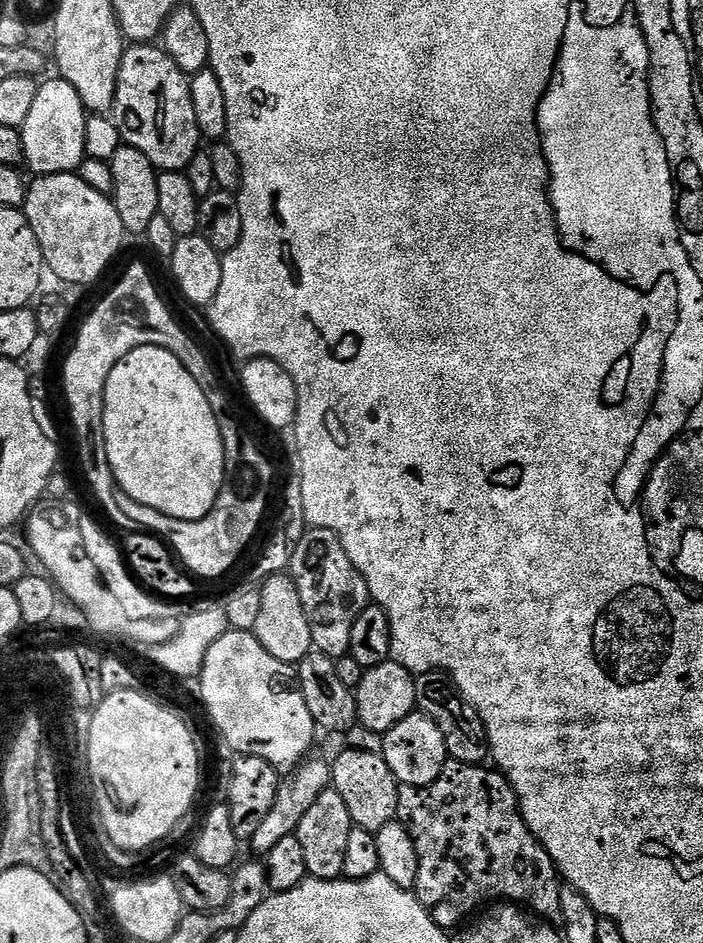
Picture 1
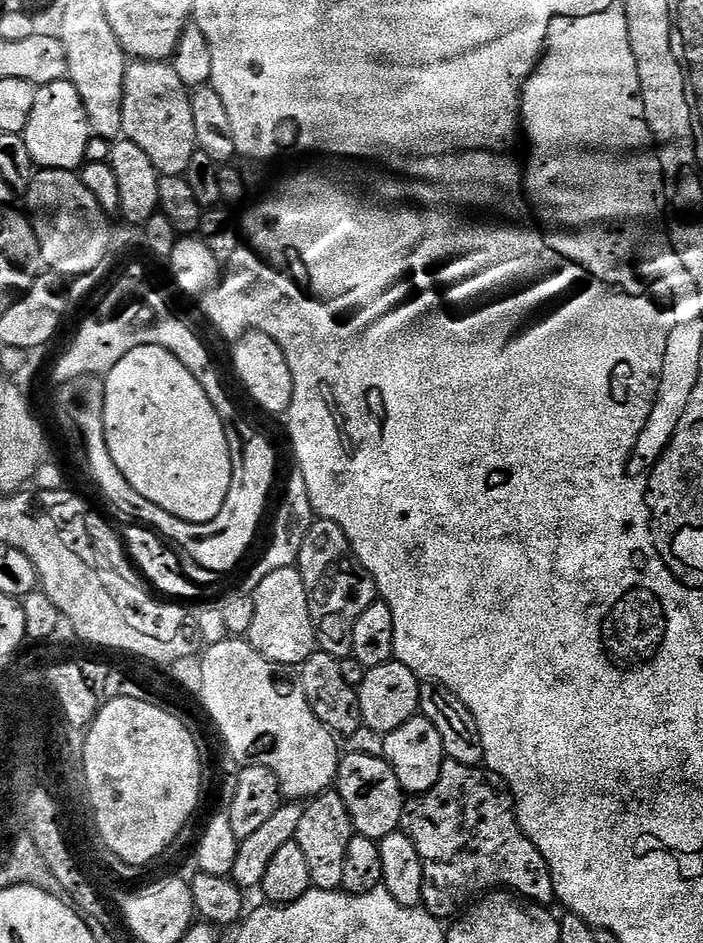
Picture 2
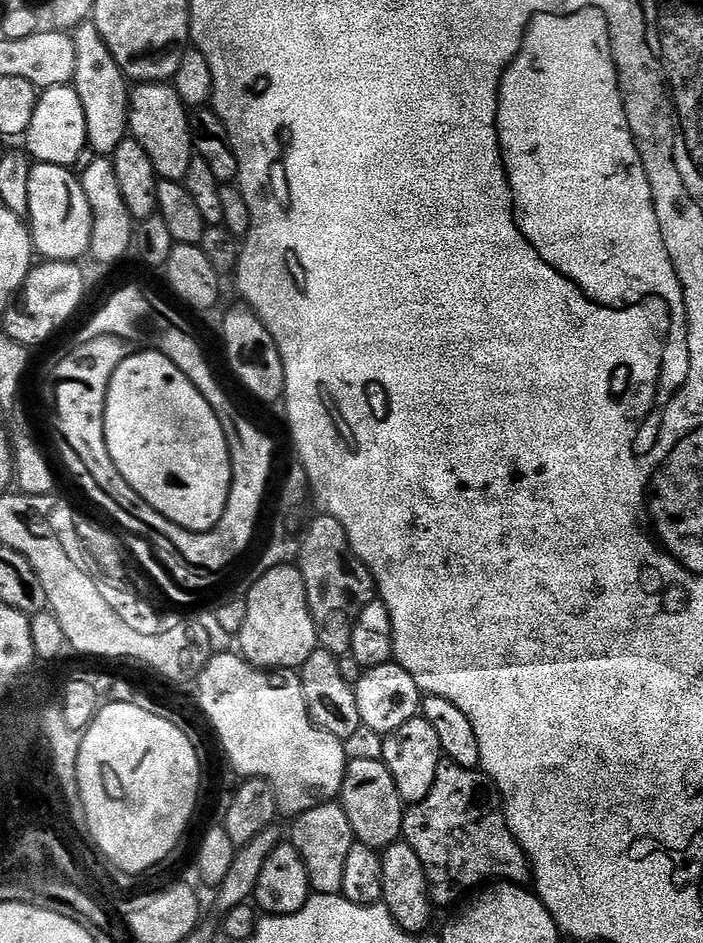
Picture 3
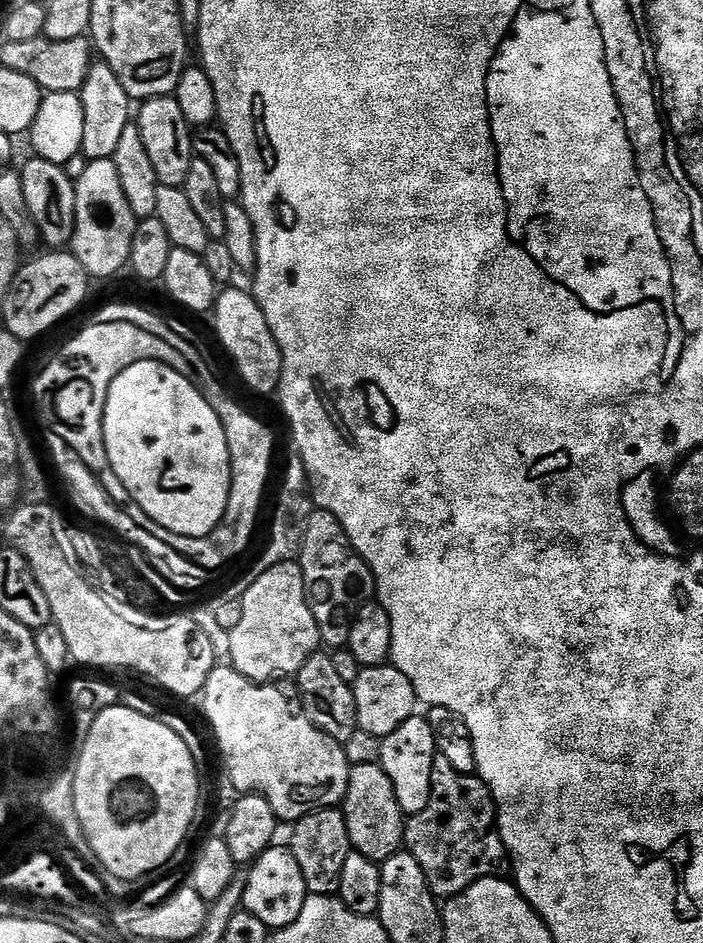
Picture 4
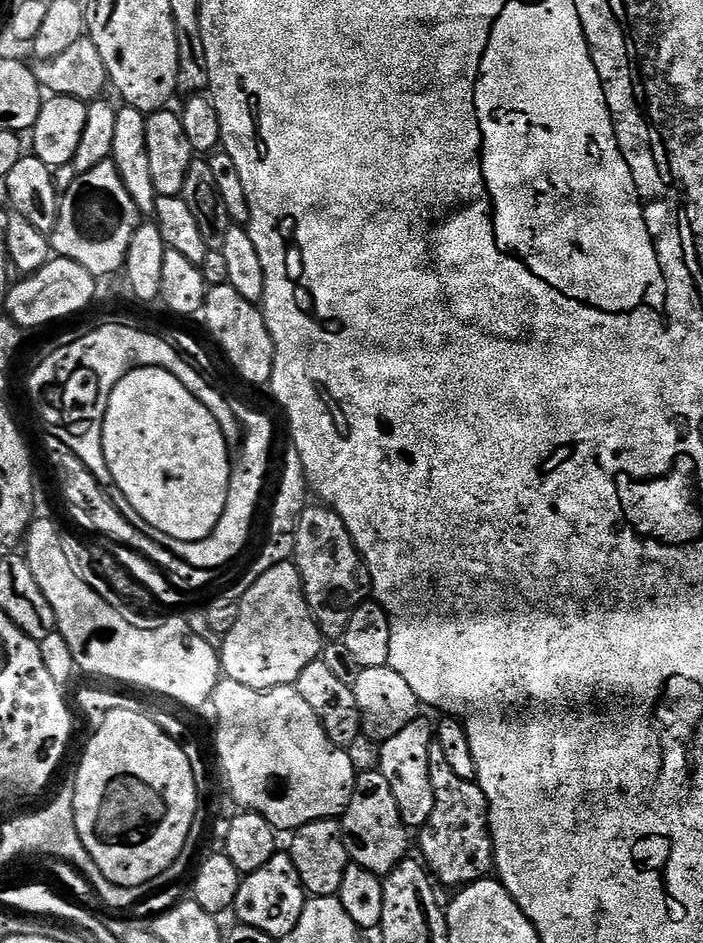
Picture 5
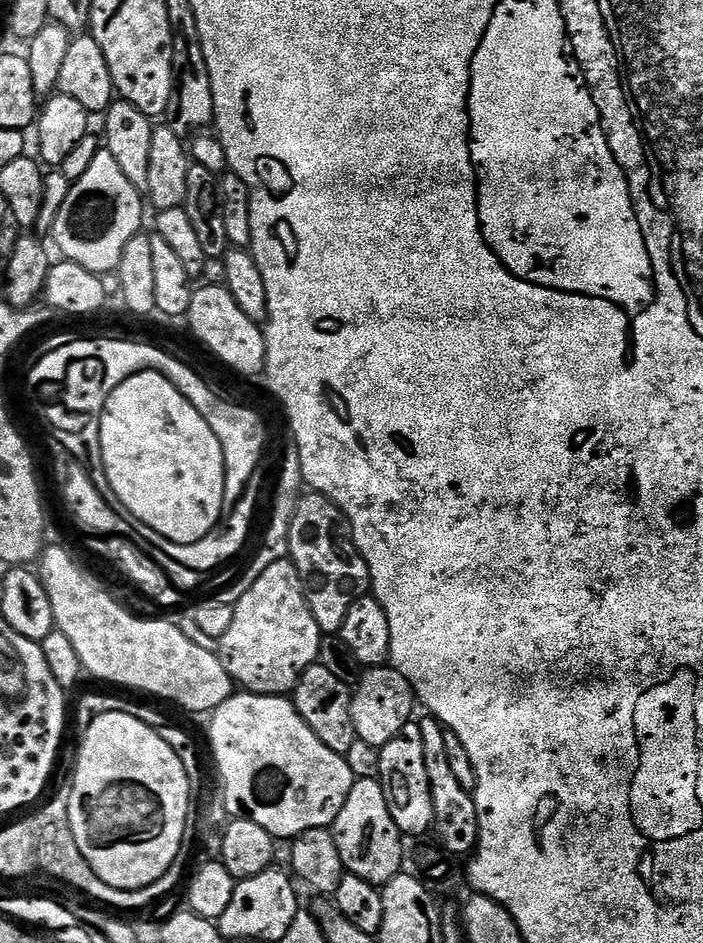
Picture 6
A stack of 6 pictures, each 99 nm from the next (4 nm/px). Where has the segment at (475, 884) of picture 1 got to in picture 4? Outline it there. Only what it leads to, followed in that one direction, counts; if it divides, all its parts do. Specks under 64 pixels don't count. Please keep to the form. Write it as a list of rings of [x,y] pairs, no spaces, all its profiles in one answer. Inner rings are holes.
[[[438,754],[430,782],[432,789],[426,810],[407,817],[403,847],[418,858],[418,866],[422,866],[422,874],[426,874],[432,895],[451,898],[465,892],[474,882],[497,875],[509,855],[496,829],[496,803],[483,780],[463,776]]]

